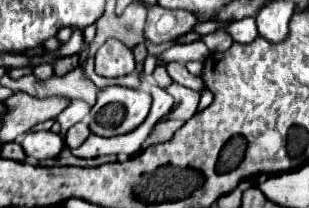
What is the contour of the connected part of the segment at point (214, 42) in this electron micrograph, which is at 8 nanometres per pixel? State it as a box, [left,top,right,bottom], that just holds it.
[203,32,233,52]

